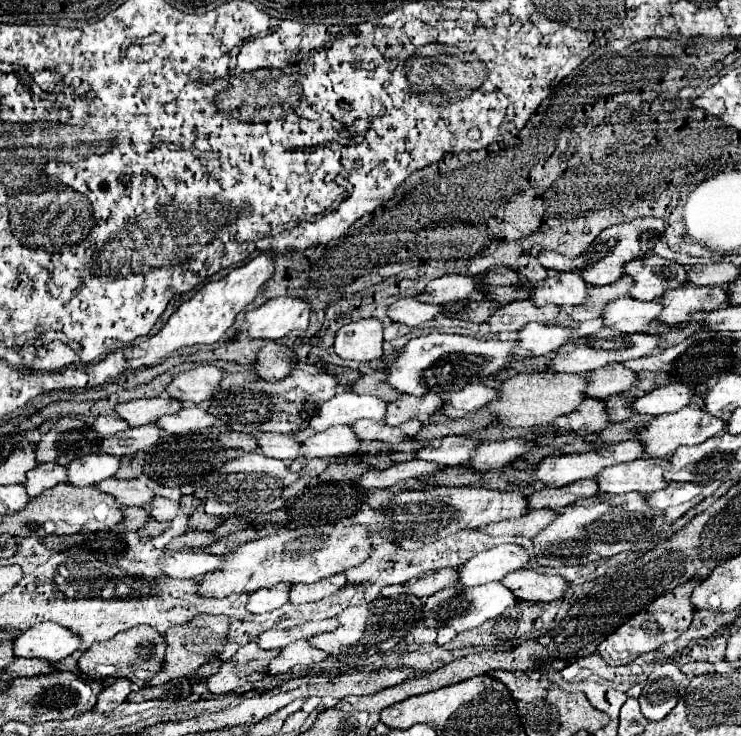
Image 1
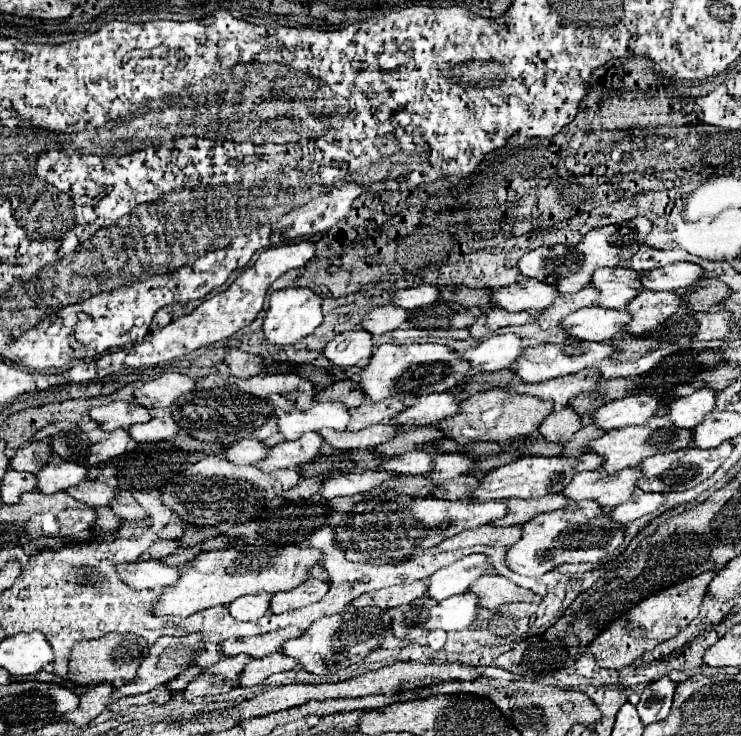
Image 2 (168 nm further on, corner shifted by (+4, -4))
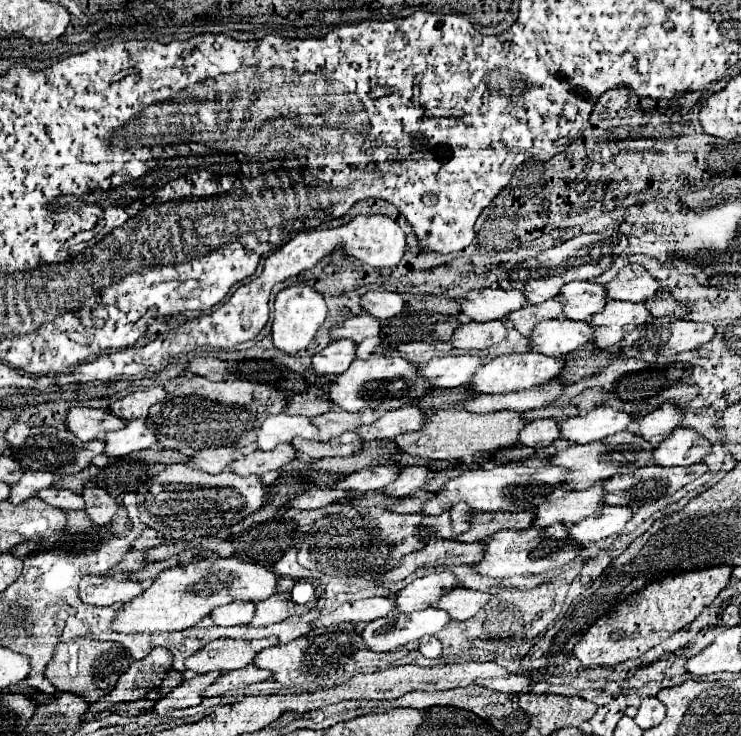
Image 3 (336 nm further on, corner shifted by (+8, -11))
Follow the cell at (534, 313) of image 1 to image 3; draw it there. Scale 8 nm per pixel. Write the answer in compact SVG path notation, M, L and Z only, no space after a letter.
M488 321L488 323L466 323L460 325L452 335L454 349L486 349L490 345L500 343L506 337L504 321Z

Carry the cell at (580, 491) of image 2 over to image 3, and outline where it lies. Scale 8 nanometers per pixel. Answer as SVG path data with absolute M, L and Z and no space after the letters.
M594 485L584 491L566 491L566 489L554 489L542 505L534 507L534 527L550 527L554 523L572 525L580 519L586 519L588 515L600 511L604 507L602 503L604 491L600 485Z

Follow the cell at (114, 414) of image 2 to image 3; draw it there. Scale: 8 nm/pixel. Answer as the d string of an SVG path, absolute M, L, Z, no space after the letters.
M72 407L64 423L68 431L74 433L80 441L102 439L104 433L124 427L124 423L116 419L116 415L104 409L86 409L86 407Z

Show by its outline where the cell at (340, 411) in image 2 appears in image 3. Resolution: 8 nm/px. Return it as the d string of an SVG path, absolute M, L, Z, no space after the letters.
M288 413L268 415L256 429L256 445L262 451L268 451L280 443L290 443L294 437L316 439L316 427L312 427L308 417Z

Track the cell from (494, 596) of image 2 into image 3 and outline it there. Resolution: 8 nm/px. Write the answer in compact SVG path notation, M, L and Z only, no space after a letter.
M454 587L454 591L448 591L448 595L444 595L444 599L440 599L436 607L448 611L452 621L466 621L488 603L488 597L488 593Z

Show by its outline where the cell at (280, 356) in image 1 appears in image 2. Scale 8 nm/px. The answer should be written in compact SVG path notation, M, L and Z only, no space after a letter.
M236 348L226 352L224 362L230 366L230 374L236 378L242 378L242 380L248 380L250 376L258 376L264 370L264 362L258 354L248 354L248 352L242 352Z

